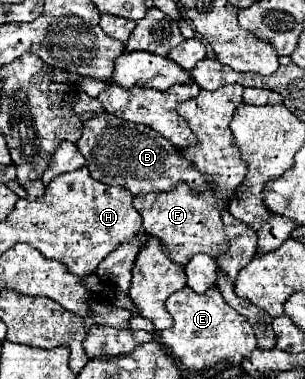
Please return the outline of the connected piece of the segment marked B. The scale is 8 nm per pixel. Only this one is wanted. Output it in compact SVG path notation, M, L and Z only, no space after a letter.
M111 113L95 115L83 123L83 135L77 141L79 151L87 159L87 169L95 181L105 185L121 185L133 195L145 195L151 191L171 191L177 183L187 183L195 193L207 191L213 185L205 175L183 157L165 137L151 127L123 121Z

